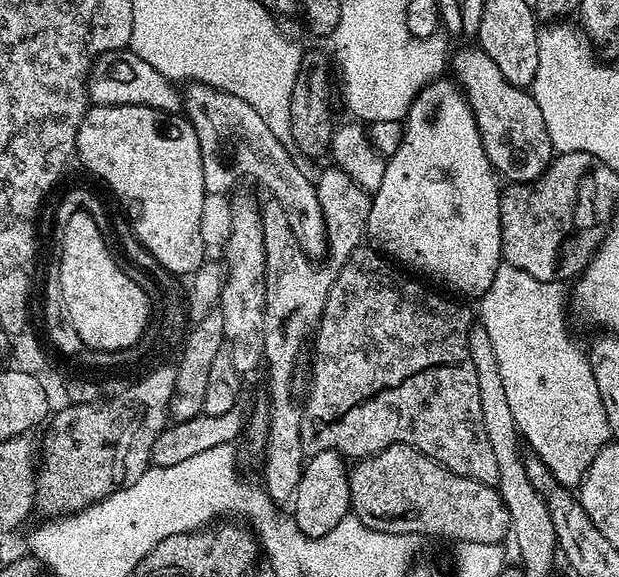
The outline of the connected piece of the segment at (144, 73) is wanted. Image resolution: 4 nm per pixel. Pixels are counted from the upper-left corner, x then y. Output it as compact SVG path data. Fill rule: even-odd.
M128 47L99 54L89 69L87 88L93 105L142 105L174 115L183 109L182 90Z

